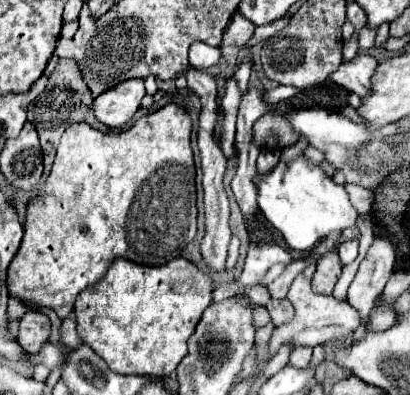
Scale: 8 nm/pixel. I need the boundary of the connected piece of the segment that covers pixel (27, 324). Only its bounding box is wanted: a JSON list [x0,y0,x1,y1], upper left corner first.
[19,311,51,355]

